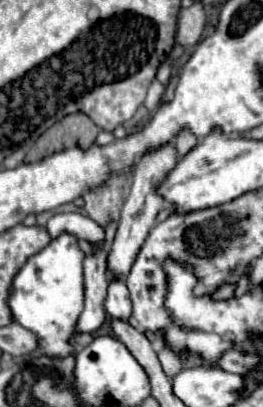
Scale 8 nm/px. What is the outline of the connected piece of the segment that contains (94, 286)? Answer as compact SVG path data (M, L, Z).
M95 250L93 256L85 258L85 308L79 316L77 330L79 332L95 332L103 326L105 322L105 298L107 298L107 288L109 288L109 276L107 276L107 262L105 262L105 250Z

